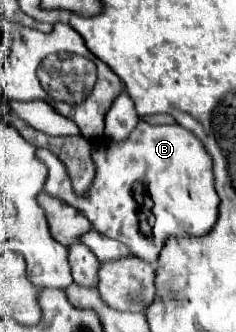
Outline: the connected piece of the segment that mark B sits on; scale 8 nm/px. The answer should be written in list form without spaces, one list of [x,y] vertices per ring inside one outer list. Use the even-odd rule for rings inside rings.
[[[140,121],[124,143],[92,143],[96,179],[86,197],[78,197],[72,191],[66,167],[56,155],[48,149],[38,149],[36,157],[48,167],[48,179],[44,183],[46,193],[78,207],[78,211],[90,219],[92,229],[124,243],[132,255],[148,263],[158,259],[168,235],[204,235],[218,219],[220,199],[214,191],[212,159],[202,141],[180,125],[148,125],[146,121]],[[140,183],[152,199],[150,211],[144,211],[134,195],[134,189]]]

